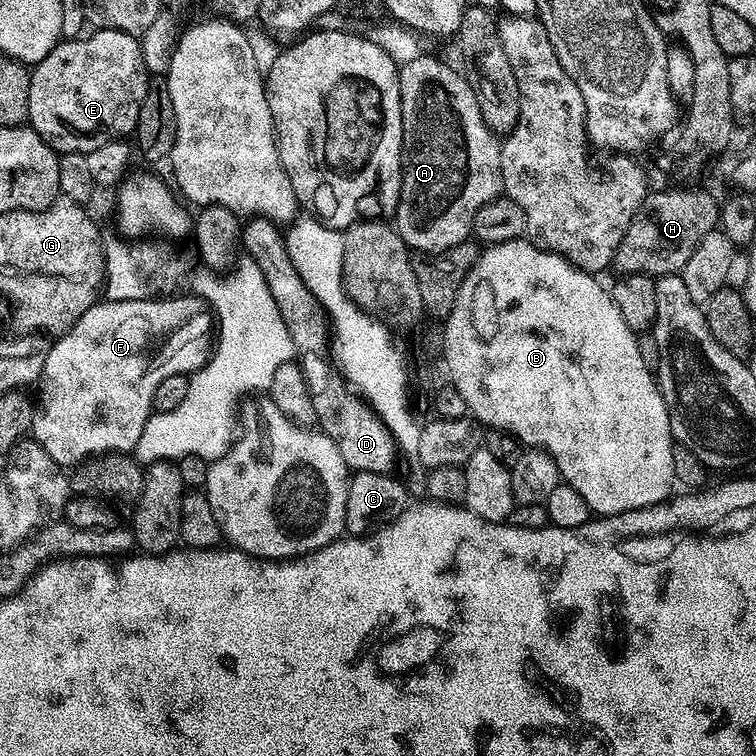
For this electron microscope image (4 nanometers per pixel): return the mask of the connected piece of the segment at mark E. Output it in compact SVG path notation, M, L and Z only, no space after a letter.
M102 30L79 40L64 40L42 62L31 69L28 124L58 154L87 153L111 140L128 138L136 131L138 110L150 87L150 75L143 64L140 41L118 30Z

